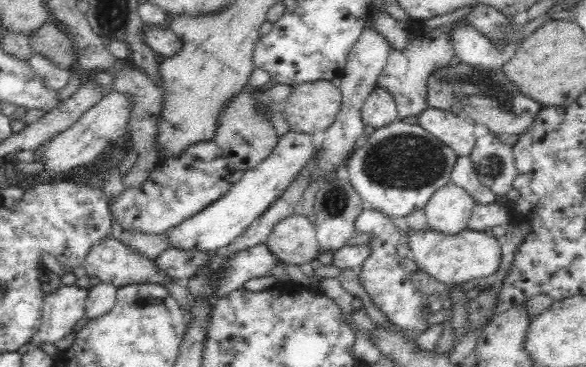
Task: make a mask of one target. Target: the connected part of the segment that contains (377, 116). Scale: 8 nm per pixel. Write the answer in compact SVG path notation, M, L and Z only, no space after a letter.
M376 87L365 99L365 104L361 109L361 118L363 124L371 128L389 126L399 119L397 103L387 90Z

